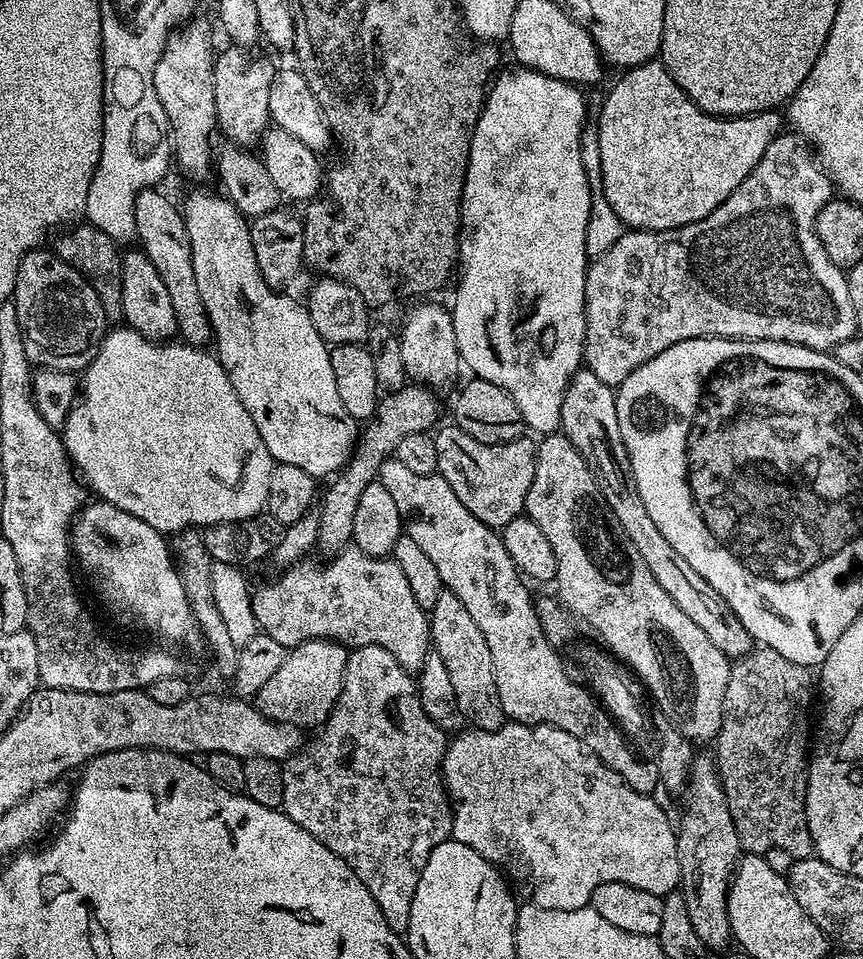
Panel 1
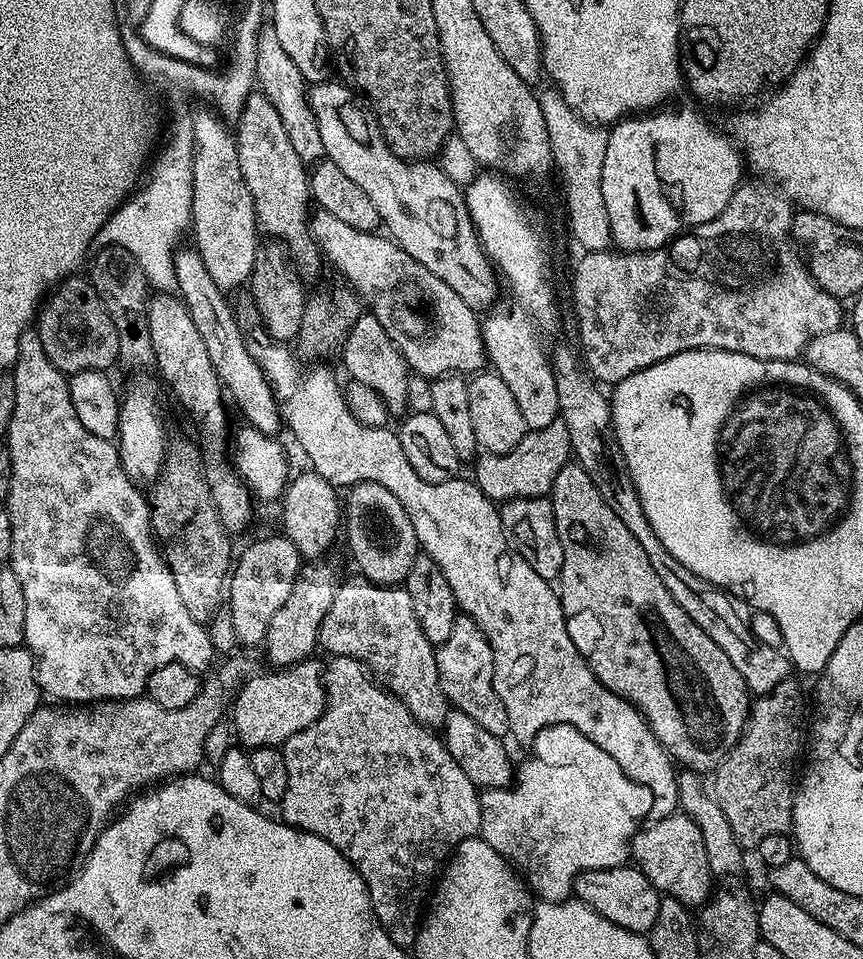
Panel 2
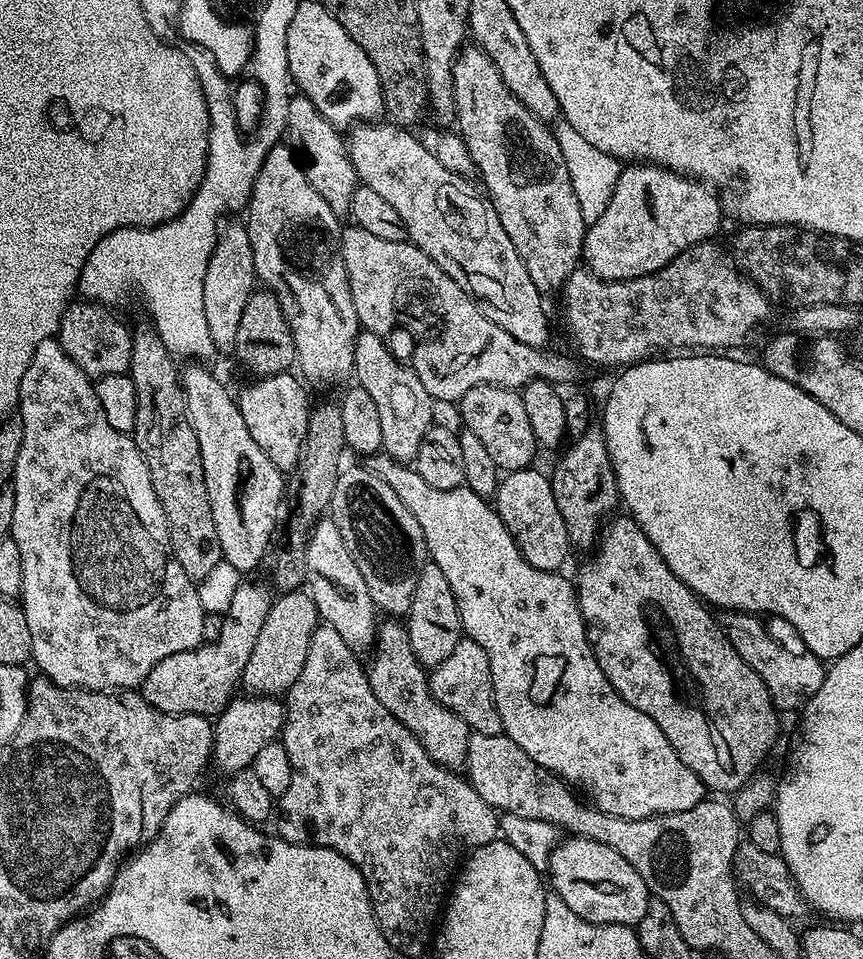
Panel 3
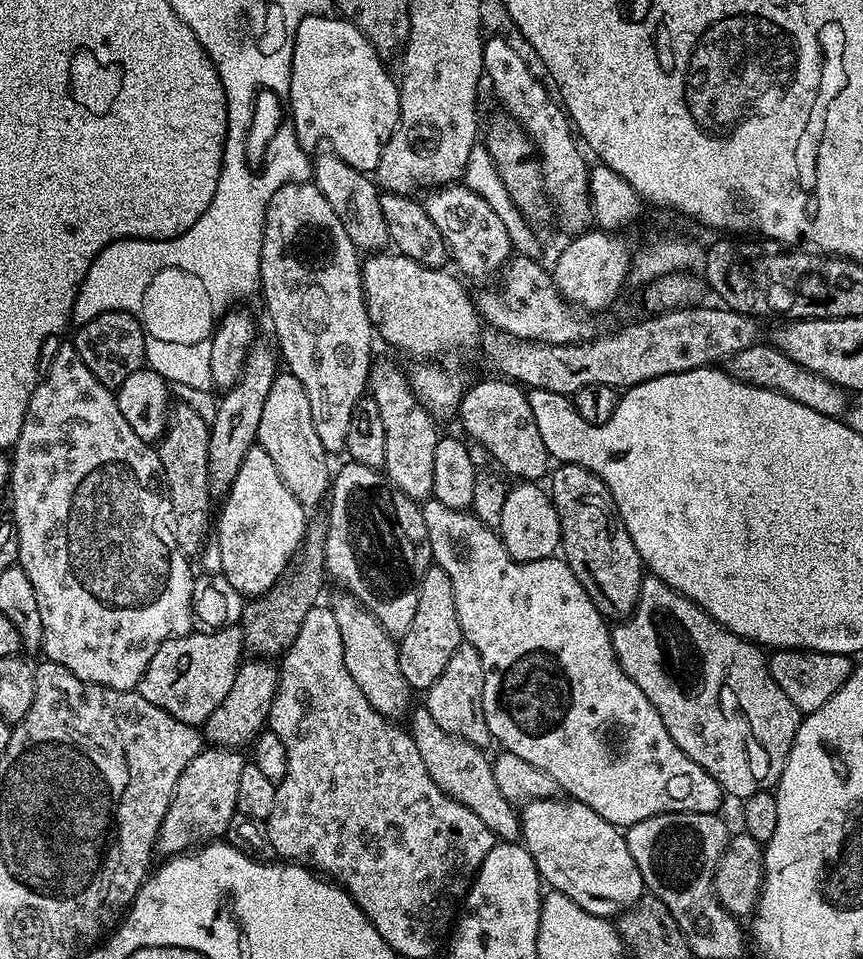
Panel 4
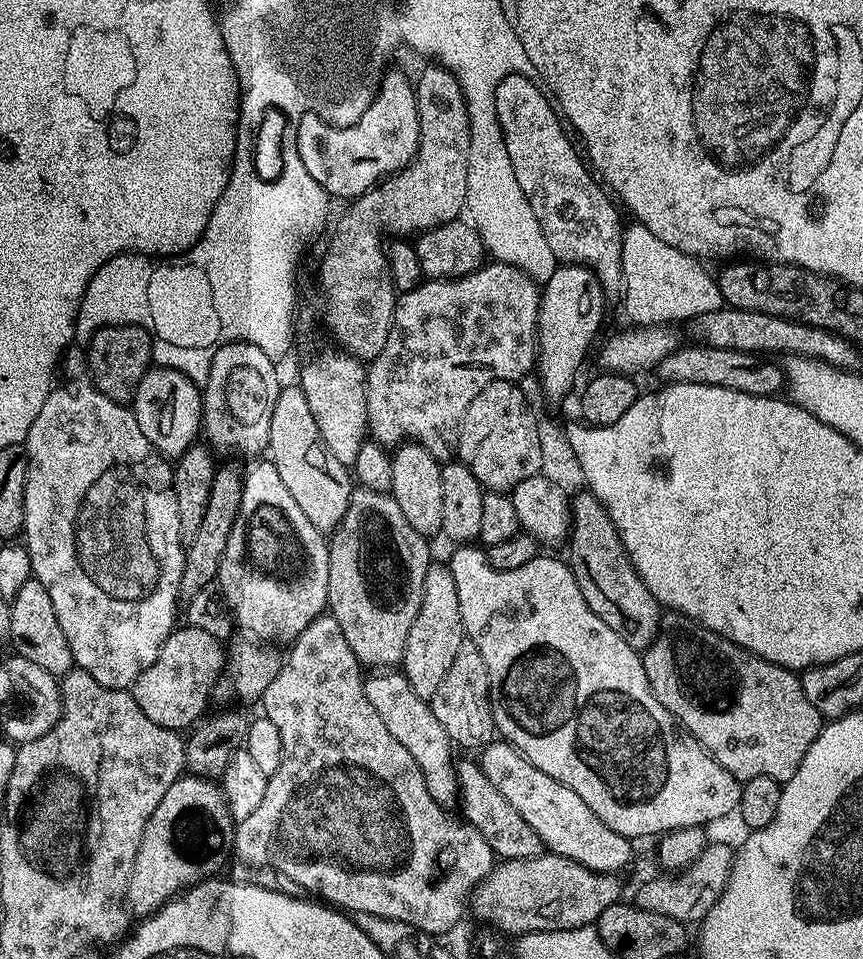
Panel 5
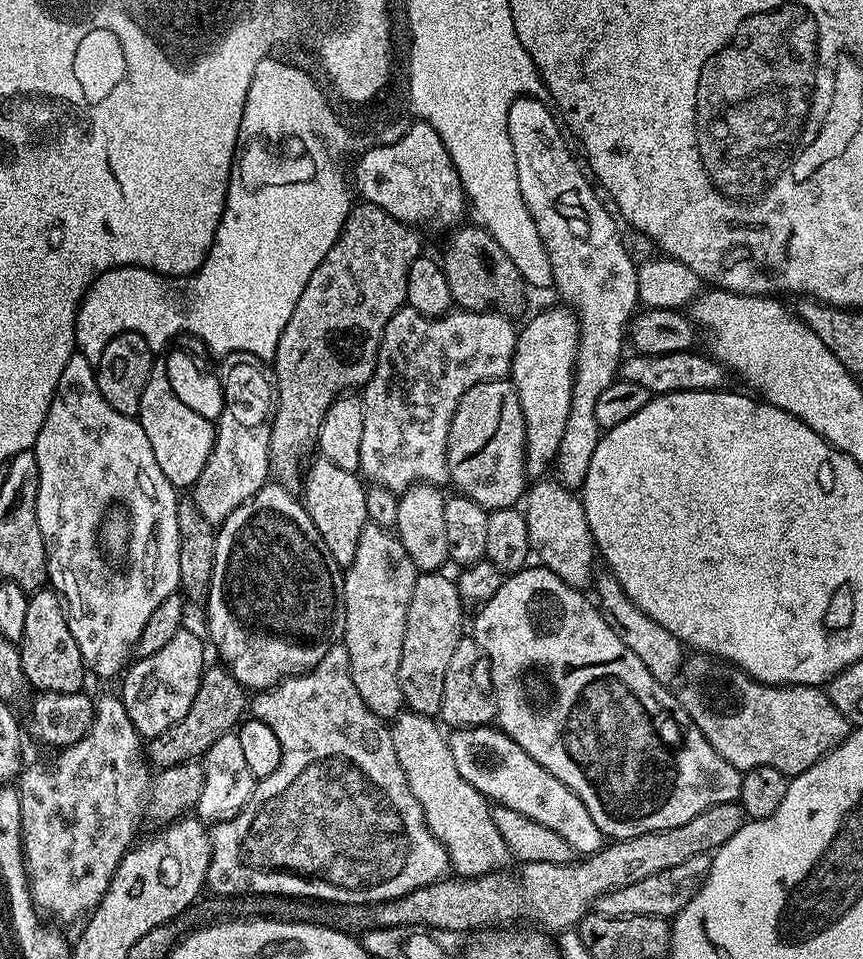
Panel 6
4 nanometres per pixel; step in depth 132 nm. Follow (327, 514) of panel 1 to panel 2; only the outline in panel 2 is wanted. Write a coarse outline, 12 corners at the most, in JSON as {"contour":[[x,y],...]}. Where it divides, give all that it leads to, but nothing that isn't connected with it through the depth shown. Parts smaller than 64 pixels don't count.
{"contour":[[308,562],[270,618],[273,669],[309,659],[334,602],[336,568]]}

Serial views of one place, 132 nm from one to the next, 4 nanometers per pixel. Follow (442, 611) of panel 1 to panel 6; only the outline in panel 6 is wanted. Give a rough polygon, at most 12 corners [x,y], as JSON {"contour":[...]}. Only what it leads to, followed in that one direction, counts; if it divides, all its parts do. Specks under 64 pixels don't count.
{"contour":[[460,637],[439,719],[449,729],[496,719],[492,664]]}

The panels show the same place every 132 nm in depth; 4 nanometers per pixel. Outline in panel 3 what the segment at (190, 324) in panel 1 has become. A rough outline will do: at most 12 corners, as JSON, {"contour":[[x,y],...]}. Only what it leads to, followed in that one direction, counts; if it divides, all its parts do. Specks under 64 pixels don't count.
{"contour":[[301,377],[256,378],[238,392],[250,438],[291,473],[310,411]]}

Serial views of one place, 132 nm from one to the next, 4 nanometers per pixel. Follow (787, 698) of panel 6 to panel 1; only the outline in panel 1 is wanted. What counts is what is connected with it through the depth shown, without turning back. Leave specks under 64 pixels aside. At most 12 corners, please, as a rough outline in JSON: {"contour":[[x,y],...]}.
{"contour":[[563,434],[524,512],[554,592],[685,738],[729,657],[658,586]]}

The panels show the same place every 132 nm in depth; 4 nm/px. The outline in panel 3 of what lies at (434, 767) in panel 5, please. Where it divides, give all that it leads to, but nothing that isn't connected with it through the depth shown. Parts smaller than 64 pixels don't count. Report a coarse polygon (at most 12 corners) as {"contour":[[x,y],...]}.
{"contour":[[330,518],[308,539],[306,591],[352,652],[378,609]]}

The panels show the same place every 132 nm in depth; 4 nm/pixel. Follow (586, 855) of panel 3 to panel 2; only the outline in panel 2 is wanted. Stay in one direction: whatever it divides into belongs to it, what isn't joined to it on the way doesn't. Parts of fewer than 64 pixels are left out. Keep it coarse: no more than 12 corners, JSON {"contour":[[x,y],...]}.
{"contour":[[639,868],[582,873],[574,896],[647,934],[661,893]]}

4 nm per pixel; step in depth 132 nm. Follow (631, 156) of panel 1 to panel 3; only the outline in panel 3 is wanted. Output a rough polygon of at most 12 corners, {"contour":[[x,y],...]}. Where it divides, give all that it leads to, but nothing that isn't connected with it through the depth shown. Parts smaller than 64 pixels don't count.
{"contour":[[658,164],[621,171],[582,260],[648,276],[711,241],[720,200]]}

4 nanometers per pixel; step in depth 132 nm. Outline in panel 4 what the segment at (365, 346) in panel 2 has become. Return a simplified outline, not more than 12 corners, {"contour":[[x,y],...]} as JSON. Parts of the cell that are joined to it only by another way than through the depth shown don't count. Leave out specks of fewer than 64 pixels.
{"contour":[[373,359],[370,395],[386,426],[388,483],[424,502],[437,421],[405,369]]}

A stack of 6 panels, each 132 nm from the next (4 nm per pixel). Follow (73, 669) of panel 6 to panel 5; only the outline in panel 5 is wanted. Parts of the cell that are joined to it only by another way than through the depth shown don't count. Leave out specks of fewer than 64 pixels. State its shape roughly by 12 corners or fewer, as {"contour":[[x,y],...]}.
{"contour":[[46,586],[10,603],[10,644],[57,678],[74,667]]}

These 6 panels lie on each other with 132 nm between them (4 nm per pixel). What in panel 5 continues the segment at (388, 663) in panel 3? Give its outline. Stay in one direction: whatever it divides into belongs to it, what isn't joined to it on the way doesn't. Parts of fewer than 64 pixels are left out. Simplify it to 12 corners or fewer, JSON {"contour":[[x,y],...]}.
{"contour":[[475,759],[455,765],[458,808],[500,860],[542,855],[538,834]]}

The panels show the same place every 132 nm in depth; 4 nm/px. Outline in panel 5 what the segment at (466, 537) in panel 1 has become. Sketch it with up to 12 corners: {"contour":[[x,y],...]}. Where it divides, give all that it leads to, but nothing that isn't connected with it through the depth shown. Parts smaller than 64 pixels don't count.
{"contour":[[563,559],[446,560],[497,733],[629,838],[741,781]]}

